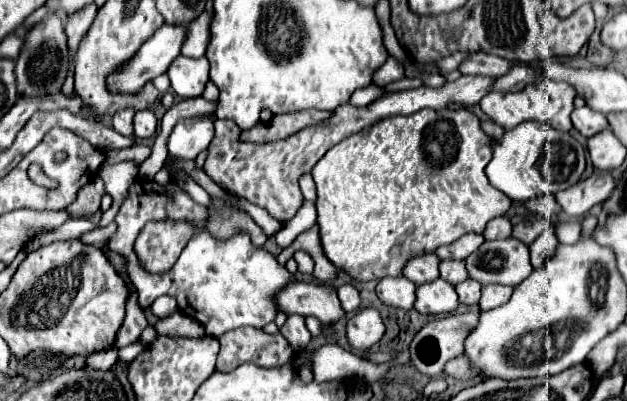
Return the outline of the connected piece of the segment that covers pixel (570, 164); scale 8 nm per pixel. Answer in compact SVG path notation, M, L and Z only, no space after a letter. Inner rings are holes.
M523 122L517 128L507 130L503 138L497 140L493 160L485 168L489 182L511 200L519 202L539 194L555 194L559 190L567 190L579 182L583 170L585 152L581 144L571 134L559 132L541 122Z

